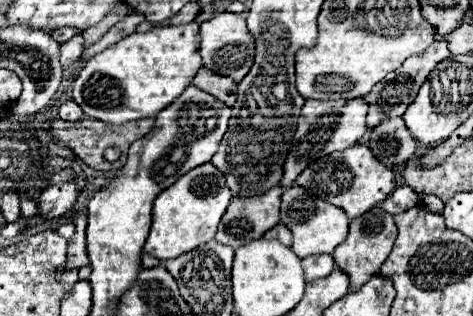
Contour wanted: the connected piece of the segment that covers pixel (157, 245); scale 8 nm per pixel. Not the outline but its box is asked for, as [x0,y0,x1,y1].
[144,162,232,260]

